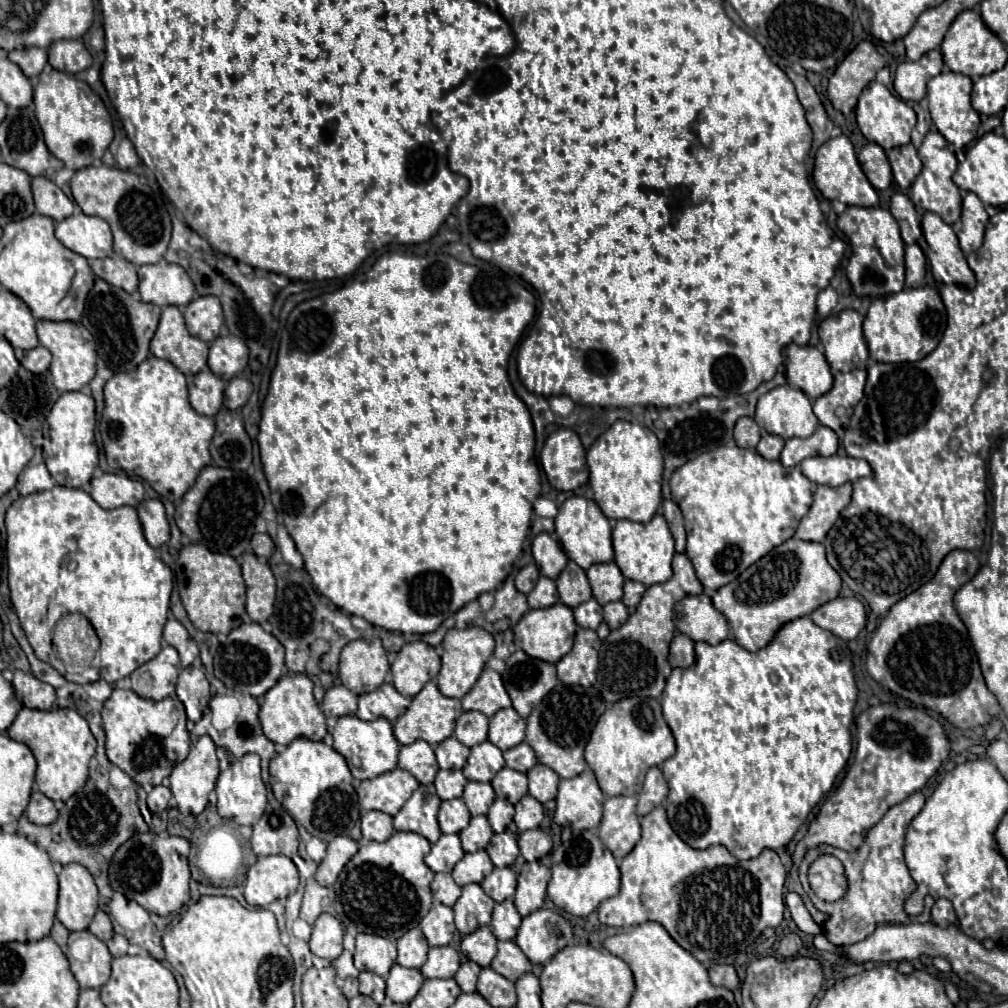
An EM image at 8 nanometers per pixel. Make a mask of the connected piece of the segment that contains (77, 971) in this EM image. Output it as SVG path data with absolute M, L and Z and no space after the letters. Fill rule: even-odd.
M74 931L74 933L70 933L66 955L68 955L68 961L70 961L70 971L74 973L74 977L78 979L78 983L80 983L82 989L88 989L88 987L90 989L100 989L108 981L112 955L108 953L106 943L102 943L90 931ZM78 939L86 939L90 943L90 955L84 961L80 961L80 959L74 957L72 945Z

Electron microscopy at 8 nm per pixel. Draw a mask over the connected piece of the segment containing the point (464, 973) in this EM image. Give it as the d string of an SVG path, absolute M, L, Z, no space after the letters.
M466 961L466 963L460 965L458 973L454 975L454 981L458 983L458 987L460 987L464 993L474 993L480 971L482 971L480 965L476 965L474 961Z

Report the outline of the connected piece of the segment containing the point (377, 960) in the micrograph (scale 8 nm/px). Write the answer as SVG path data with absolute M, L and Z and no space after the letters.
M356 935L354 965L358 971L370 971L386 977L396 961L396 943L380 935Z

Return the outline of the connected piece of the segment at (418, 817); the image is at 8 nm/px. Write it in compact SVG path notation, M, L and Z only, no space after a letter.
M420 785L394 817L394 829L414 831L426 837L430 843L436 843L440 837L440 827L436 821L438 807L440 797L436 795L434 785Z

